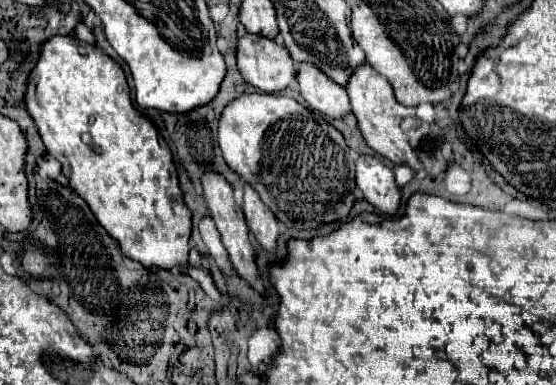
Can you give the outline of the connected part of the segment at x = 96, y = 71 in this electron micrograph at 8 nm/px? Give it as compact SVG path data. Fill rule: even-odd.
M55 36L41 48L39 64L29 78L25 104L39 128L47 154L63 164L63 174L69 180L69 186L89 204L107 234L119 242L121 252L147 268L187 266L187 256L191 250L191 210L187 210L183 202L183 192L173 166L173 154L151 120L135 110L121 66L97 46L79 42L75 36ZM83 134L89 134L91 142L99 144L103 154L95 154L91 144L83 142ZM179 204L181 214L175 214L175 206Z

